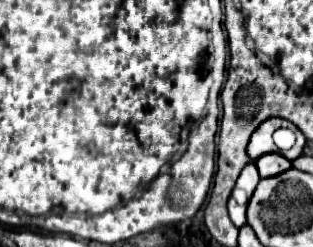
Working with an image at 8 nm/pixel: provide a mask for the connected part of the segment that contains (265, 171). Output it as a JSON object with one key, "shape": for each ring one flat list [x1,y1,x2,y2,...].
{"shape":[[278,153,264,155,262,159,256,159,256,167,260,171,260,177,272,177,278,173,284,173,286,169,292,169,292,163,286,161,286,157,278,157]]}

